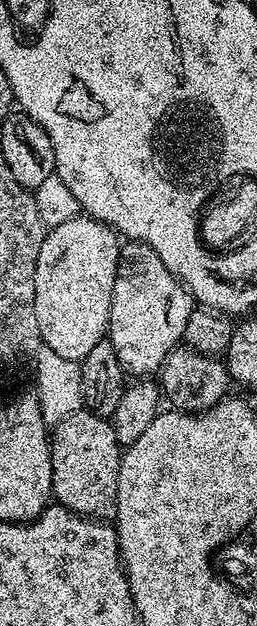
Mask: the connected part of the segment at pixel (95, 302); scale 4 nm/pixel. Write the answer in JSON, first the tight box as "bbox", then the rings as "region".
{"bbox":[35,214,120,362],"region":[[[86,214],[50,229],[41,242],[35,271],[35,317],[42,347],[82,362],[108,335],[109,306],[119,265],[120,237],[115,229]]]}

